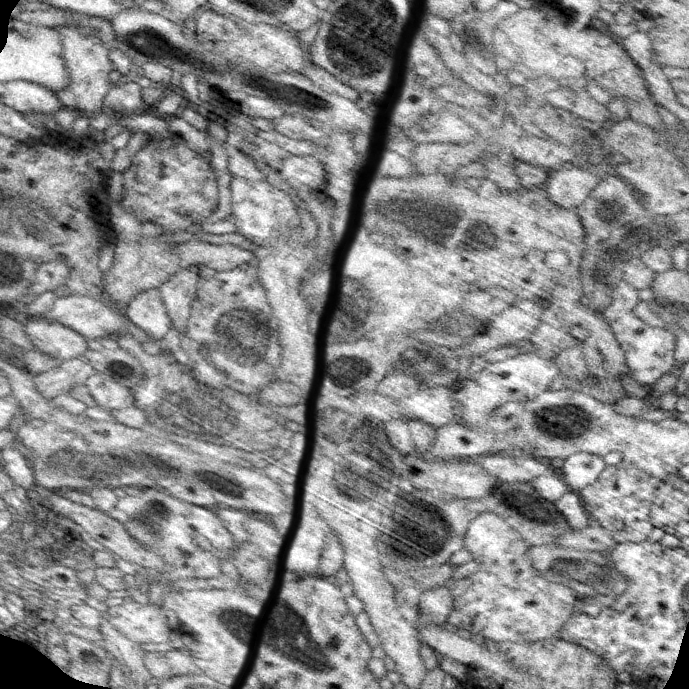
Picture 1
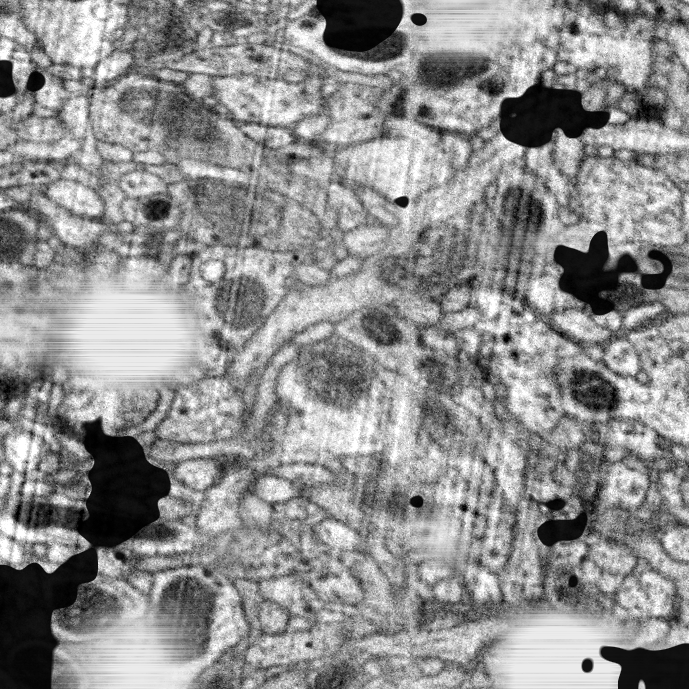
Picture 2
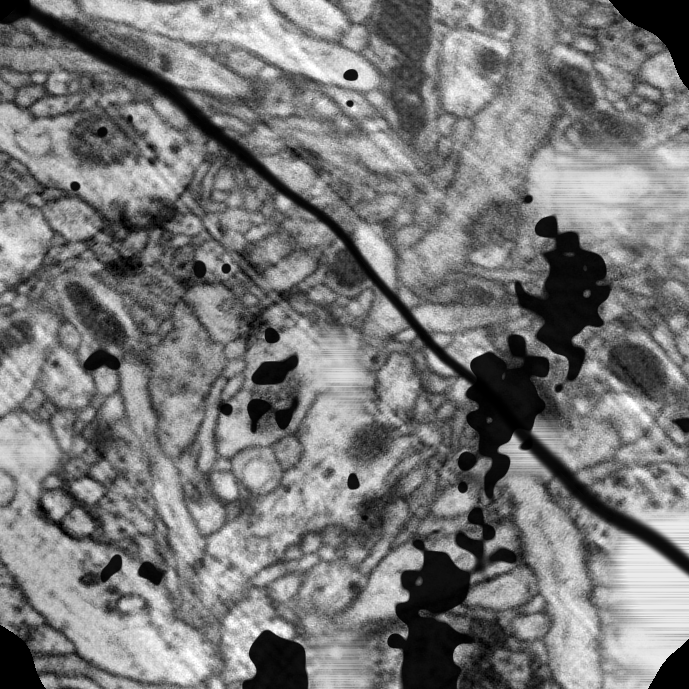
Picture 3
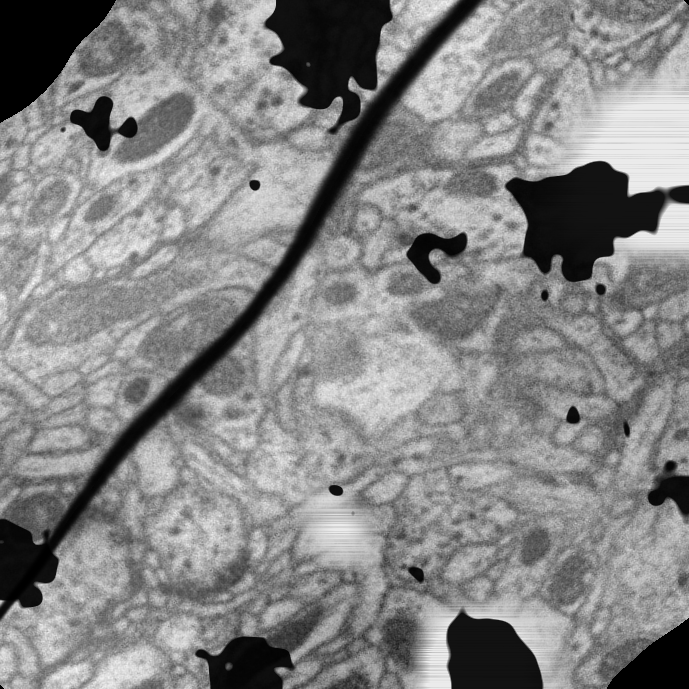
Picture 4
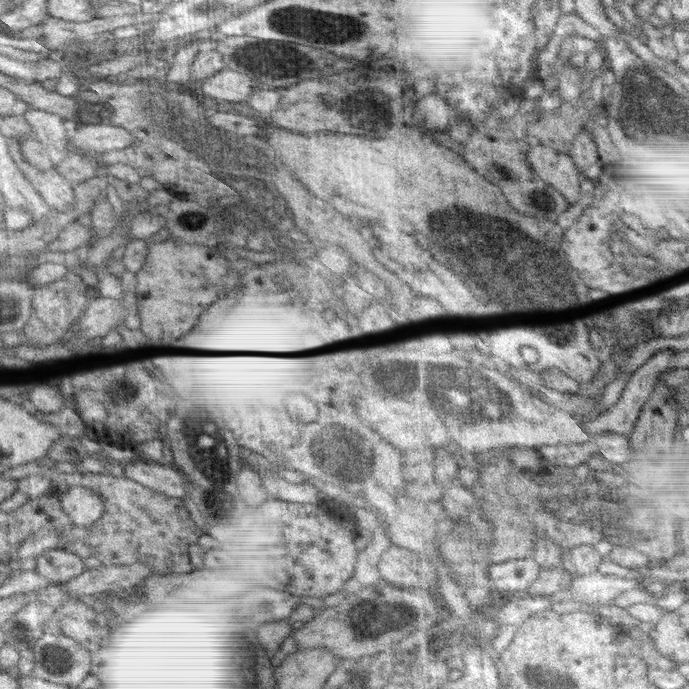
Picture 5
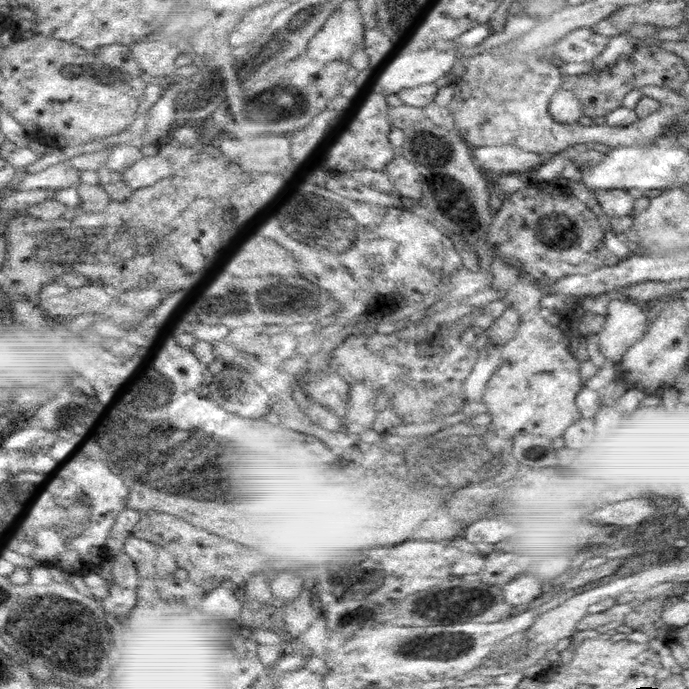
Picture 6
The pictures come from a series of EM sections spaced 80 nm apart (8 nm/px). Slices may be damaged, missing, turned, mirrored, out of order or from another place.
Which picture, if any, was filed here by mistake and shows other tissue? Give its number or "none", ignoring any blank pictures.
3

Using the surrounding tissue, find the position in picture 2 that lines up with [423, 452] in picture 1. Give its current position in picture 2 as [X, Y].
[486, 294]

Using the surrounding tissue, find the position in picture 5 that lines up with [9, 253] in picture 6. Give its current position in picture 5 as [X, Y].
[673, 521]

